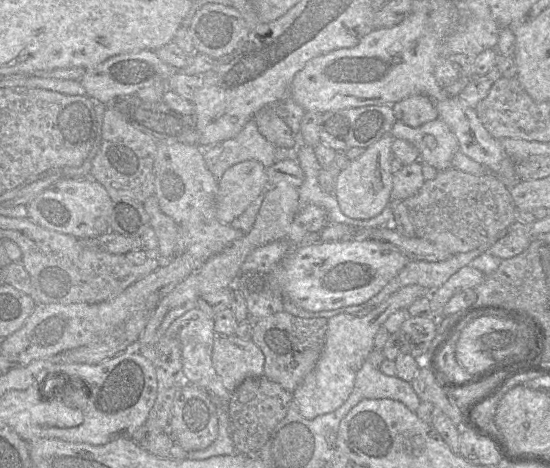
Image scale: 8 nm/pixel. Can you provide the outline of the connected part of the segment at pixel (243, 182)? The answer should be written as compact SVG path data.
M247 160L228 168L218 180L215 218L231 224L268 188L267 168Z

